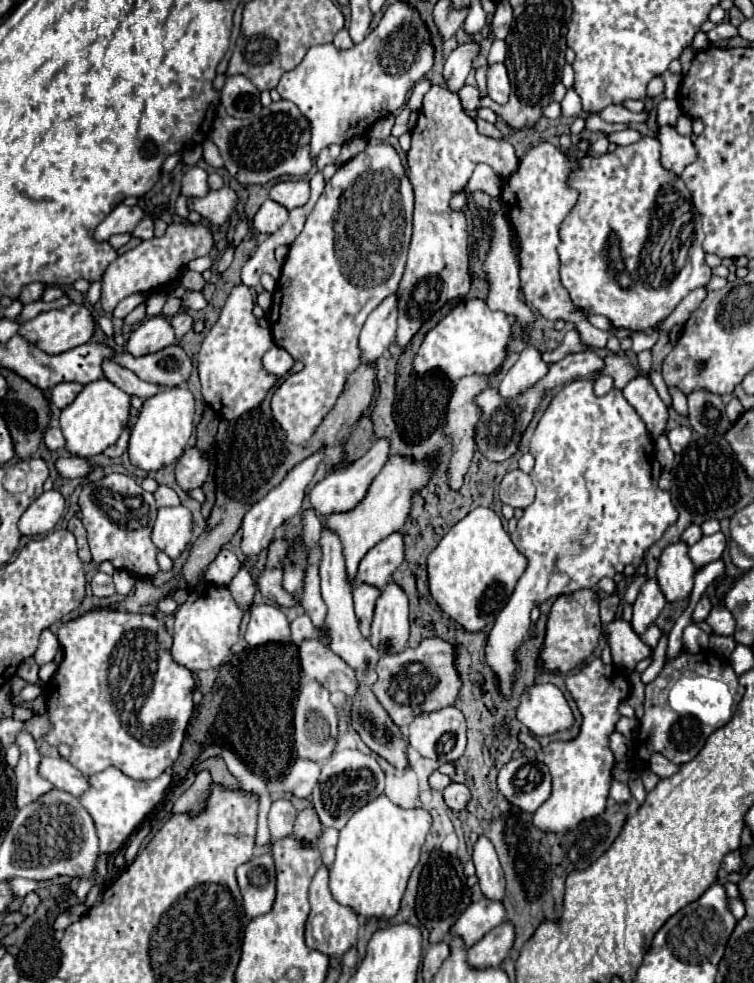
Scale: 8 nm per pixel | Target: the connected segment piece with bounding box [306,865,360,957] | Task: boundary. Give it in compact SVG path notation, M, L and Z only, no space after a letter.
M322 865L310 885L310 917L320 913L324 917L324 941L316 943L310 933L306 933L306 945L318 949L324 955L342 957L354 943L358 933L358 917L350 907L334 901L328 889L328 869Z

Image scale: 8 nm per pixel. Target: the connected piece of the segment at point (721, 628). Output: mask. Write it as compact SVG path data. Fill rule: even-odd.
M714 607L714 611L710 613L710 617L706 619L706 623L712 627L714 633L718 635L732 635L734 633L734 617L726 607Z

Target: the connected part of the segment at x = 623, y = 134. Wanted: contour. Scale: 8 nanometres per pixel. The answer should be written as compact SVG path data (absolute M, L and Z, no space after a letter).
M626 129L626 131L620 131L620 133L612 133L610 135L610 141L614 141L616 145L630 145L630 143L636 143L642 135L634 129Z

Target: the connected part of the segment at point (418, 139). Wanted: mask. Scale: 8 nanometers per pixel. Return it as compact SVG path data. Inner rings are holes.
M432 85L432 89L424 95L418 123L412 129L412 147L408 151L408 179L414 189L416 205L414 205L414 231L406 261L406 271L398 287L398 301L400 301L400 315L398 315L398 331L396 331L396 343L408 345L414 333L422 327L426 319L430 319L446 301L466 295L470 289L470 273L468 273L468 225L464 211L450 209L450 199L460 193L474 167L478 163L490 165L498 177L510 177L518 167L518 157L514 153L514 147L508 141L498 141L486 135L480 135L476 129L476 121L466 115L466 111L460 105L460 97L452 91L448 91L442 85Z

